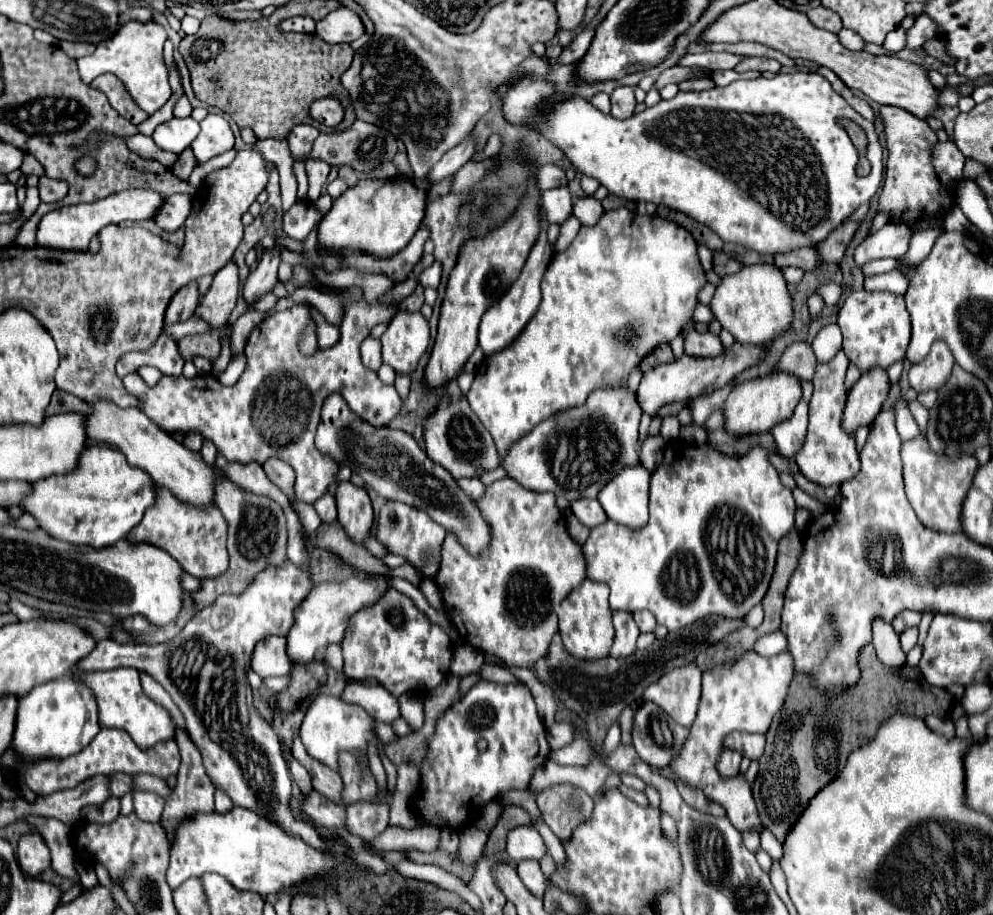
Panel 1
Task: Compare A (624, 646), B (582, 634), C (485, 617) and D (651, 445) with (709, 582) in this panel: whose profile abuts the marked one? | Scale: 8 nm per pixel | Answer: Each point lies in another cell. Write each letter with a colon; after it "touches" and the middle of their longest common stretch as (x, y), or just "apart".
A: touches (622, 609)
B: touches (607, 587)
C: touches (585, 561)
D: touches (662, 456)

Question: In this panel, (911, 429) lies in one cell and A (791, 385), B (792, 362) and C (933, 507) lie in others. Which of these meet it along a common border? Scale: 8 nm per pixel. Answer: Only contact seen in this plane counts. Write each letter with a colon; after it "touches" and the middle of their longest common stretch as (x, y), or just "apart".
A: apart
B: apart
C: touches (911, 438)

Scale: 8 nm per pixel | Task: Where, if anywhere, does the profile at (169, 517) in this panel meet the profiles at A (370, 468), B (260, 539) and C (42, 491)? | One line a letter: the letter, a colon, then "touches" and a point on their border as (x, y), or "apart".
A: apart
B: touches (226, 544)
C: touches (145, 512)

